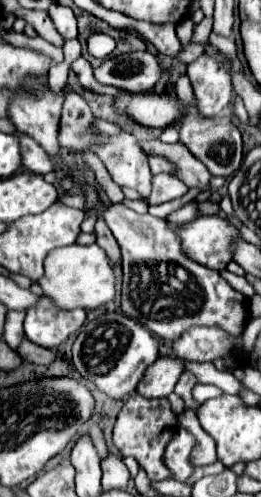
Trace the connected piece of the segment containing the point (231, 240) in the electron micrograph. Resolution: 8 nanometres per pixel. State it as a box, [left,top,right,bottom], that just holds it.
[176,216,242,270]

